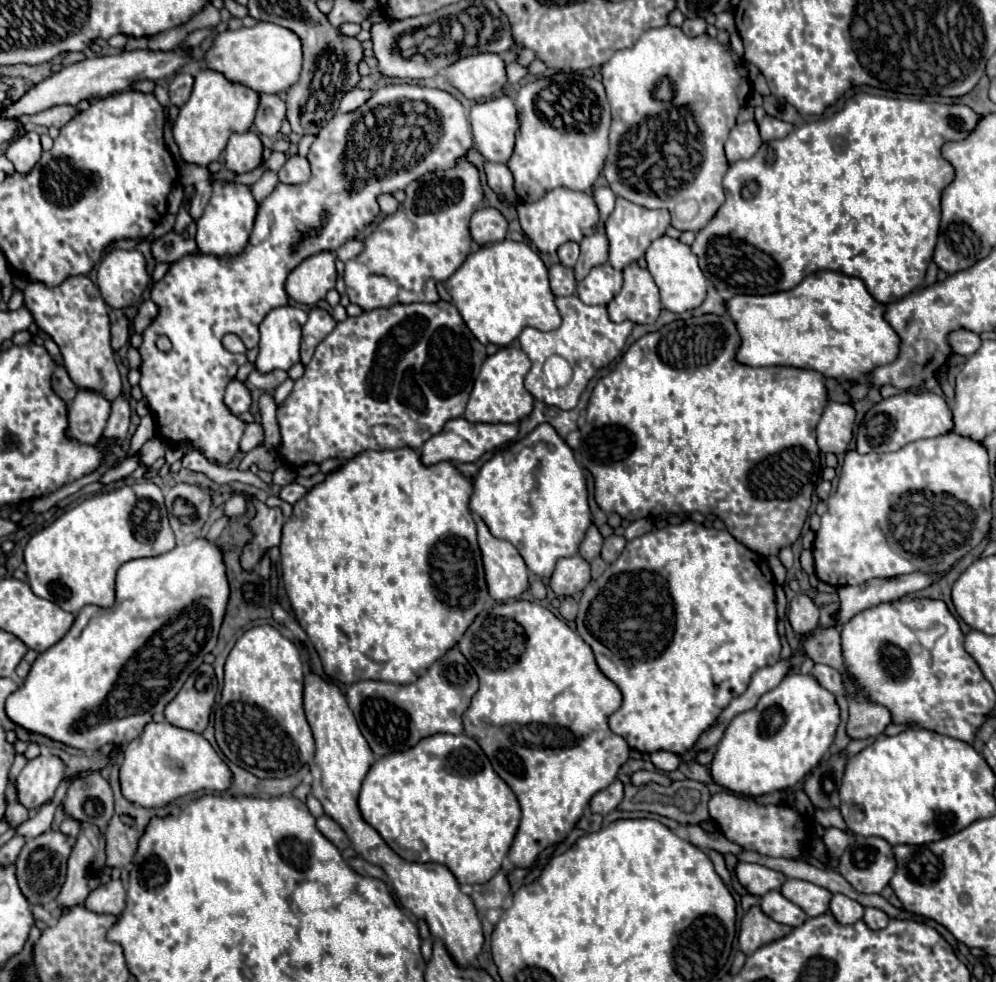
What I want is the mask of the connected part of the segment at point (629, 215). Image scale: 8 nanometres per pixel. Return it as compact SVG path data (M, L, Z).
M622 197L616 199L616 209L612 211L610 219L606 221L606 235L610 241L610 255L608 255L608 263L614 269L624 269L626 265L634 263L636 259L640 259L646 251L646 247L660 237L670 225L670 213L668 209L646 209L642 205L636 205L632 201L626 201Z

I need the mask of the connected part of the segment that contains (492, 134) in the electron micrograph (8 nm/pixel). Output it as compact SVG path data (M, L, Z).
M504 95L470 109L470 123L476 149L494 163L506 163L514 149L518 117L514 101Z

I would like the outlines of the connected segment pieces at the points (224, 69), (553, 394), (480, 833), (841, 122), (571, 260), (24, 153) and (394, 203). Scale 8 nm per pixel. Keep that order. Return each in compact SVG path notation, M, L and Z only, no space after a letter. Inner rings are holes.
M258 21L254 27L242 27L242 29L236 29L236 31L218 33L214 37L210 49L204 51L202 59L204 59L204 69L218 71L232 83L240 83L244 87L250 87L256 93L280 93L280 91L286 91L292 83L298 81L300 67L302 67L302 49L300 49L300 39L290 29L274 25L274 23Z
M570 295L570 297L556 297L556 307L562 315L562 325L556 329L556 331L538 331L538 329L532 329L532 327L526 327L522 333L520 333L520 347L522 351L532 359L532 369L530 373L526 375L526 389L532 393L534 399L538 401L544 401L546 405L554 405L558 409L574 409L582 391L586 389L588 381L606 365L610 365L624 349L626 345L626 339L632 331L632 325L630 321L624 321L624 323L612 323L608 319L608 313L606 313L606 307L592 307L592 305L586 305L578 299L578 295ZM550 355L560 355L564 357L566 361L570 361L572 365L572 379L566 387L562 389L548 389L544 383L542 383L542 365L544 361L550 357Z
M436 733L436 737L424 737L420 745L404 753L390 753L388 757L376 759L362 783L358 807L364 821L370 823L402 859L446 865L460 885L486 883L496 875L520 823L516 795L496 775L480 745L464 733Z
M858 93L852 99L846 101L844 109L830 119L824 121L814 121L806 123L802 127L794 127L788 137L764 143L760 151L746 161L736 161L728 167L728 173L724 175L724 191L726 191L726 201L724 205L716 211L712 221L708 221L706 227L702 227L696 233L696 239L692 243L692 253L700 261L700 269L704 271L704 277L718 289L718 291L728 291L732 295L768 295L768 293L778 293L778 291L788 291L796 287L802 279L804 273L814 273L820 269L828 271L838 271L848 277L860 277L870 291L870 295L880 301L880 303L892 303L900 301L900 297L906 297L914 289L918 289L924 283L928 263L932 261L932 253L936 247L936 237L938 237L938 227L940 227L940 197L942 191L952 183L955 171L954 167L942 159L940 147L946 141L958 141L964 139L978 123L980 115L974 113L966 105L944 105L944 103L922 103L916 97L888 98L878 97L878 95L868 95L868 93Z
M568 241L568 243L564 243L560 249L558 249L558 257L560 257L560 263L564 265L564 267L574 267L576 265L576 261L578 261L578 243L574 243L574 241Z
M26 131L24 135L16 135L8 143L4 155L12 161L12 165L14 165L14 169L18 173L28 173L34 167L34 163L40 159L40 155L42 155L38 133Z
M390 194L380 195L378 197L378 204L379 204L380 210L385 215L394 214L400 206L399 202Z

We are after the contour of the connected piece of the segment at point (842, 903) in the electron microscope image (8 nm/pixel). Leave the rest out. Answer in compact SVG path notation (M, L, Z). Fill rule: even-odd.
M836 893L830 901L830 911L832 915L836 917L836 921L840 925L850 925L850 923L856 923L862 919L864 915L864 907L856 901L852 901L850 897L842 895L842 893Z

